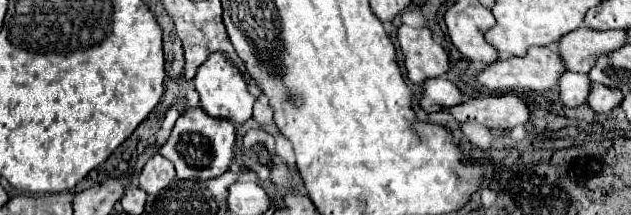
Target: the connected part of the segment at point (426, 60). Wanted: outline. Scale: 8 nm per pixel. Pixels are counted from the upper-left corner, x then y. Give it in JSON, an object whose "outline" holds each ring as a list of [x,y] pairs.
{"outline":[[[403,24],[397,38],[405,56],[407,76],[413,84],[421,86],[425,80],[437,78],[451,70],[449,54],[433,38],[433,32],[429,28],[411,28]]]}

